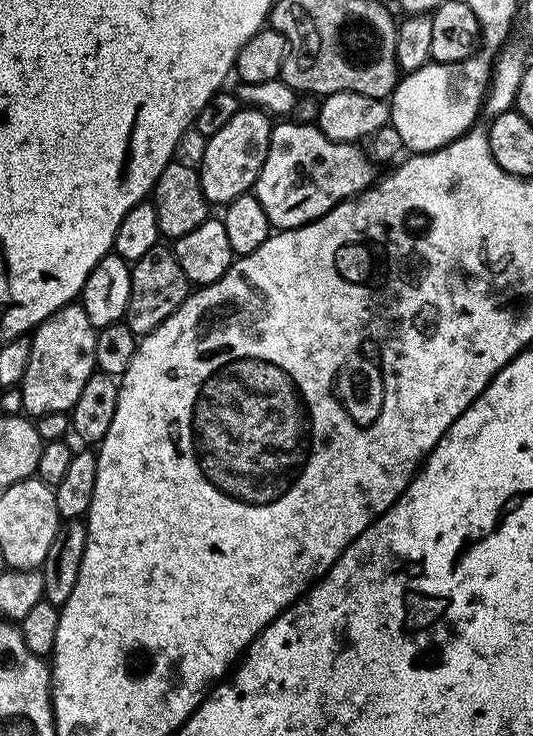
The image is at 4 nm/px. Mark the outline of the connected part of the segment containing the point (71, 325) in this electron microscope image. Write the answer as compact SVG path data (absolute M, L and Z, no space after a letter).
M73 302L59 308L37 325L31 335L31 354L20 383L24 412L32 418L50 413L71 411L87 378L96 370L94 342L97 329L89 320L83 305Z

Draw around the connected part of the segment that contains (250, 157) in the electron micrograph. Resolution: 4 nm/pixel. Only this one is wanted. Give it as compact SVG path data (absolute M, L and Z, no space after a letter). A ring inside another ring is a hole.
M244 106L241 107L238 114L234 114L234 118L230 118L230 122L226 122L226 126L222 126L222 130L218 130L218 134L207 137L203 141L204 153L200 156L198 171L202 182L202 190L209 205L216 206L216 204L220 204L219 206L226 206L234 198L253 191L258 174L262 170L262 162L266 162L266 150L270 146L270 134L273 127L273 121L267 111Z

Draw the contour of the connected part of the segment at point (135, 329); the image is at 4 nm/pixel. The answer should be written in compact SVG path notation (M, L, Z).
M161 242L154 245L142 258L138 258L131 265L132 277L130 278L130 302L128 308L124 311L122 323L135 334L138 338L149 336L182 302L188 297L190 291L190 282L178 266L178 258L167 243Z

